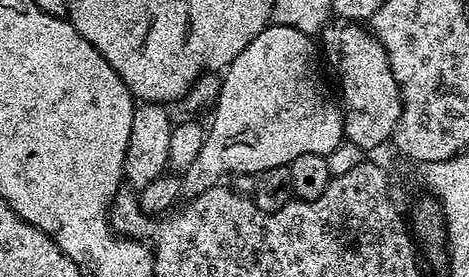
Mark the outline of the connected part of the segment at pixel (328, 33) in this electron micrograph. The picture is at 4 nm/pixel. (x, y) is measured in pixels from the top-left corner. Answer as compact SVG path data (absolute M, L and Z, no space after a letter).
M330 22L319 33L319 48L337 75L344 139L358 150L377 148L392 137L401 113L401 91L391 74L383 46L368 27L357 22Z

